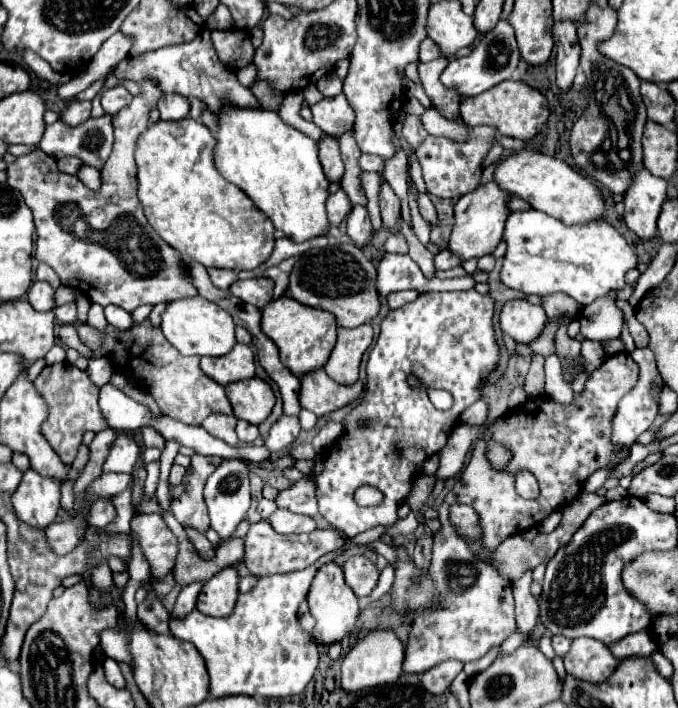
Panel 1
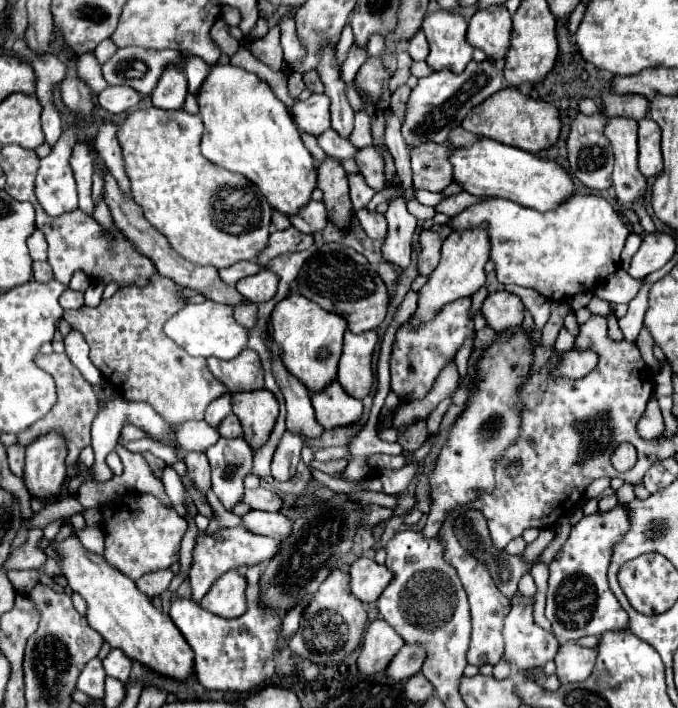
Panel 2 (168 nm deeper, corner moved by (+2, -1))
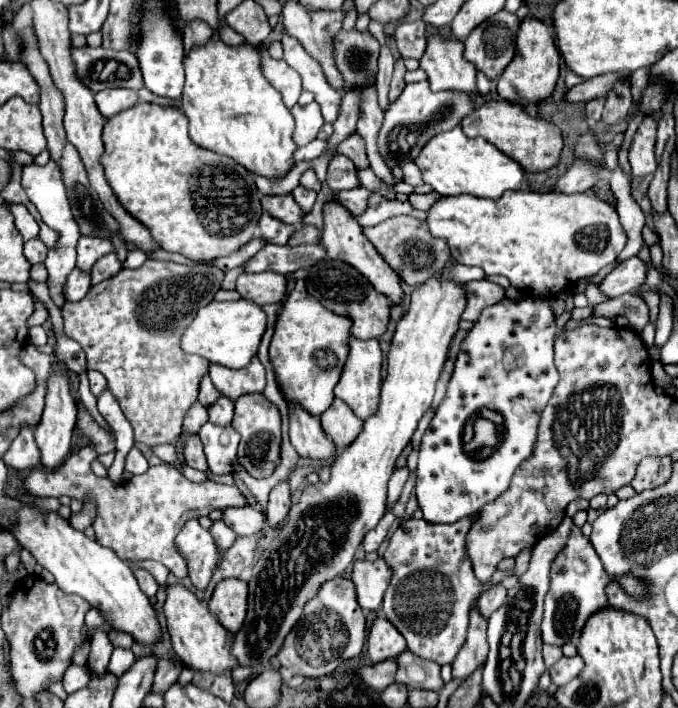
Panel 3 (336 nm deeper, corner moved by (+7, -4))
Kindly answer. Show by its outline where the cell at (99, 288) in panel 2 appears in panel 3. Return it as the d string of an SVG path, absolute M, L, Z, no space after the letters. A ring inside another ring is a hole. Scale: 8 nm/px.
M115 252L105 254L91 268L91 286L95 286L95 284L99 284L99 282L103 282L103 280L107 280L111 276L115 276L119 270L121 270L121 262L119 262L117 254Z

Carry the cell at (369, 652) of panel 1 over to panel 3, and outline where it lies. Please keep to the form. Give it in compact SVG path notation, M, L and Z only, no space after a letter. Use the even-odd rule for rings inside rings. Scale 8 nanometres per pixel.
M377 616L367 638L369 660L373 664L383 662L399 656L405 648L407 648L405 638L397 632L397 628L393 628L393 624L389 624L389 620L385 620L383 616Z

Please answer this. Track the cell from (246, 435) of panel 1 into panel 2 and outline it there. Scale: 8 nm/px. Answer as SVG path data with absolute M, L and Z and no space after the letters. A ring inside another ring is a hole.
M230 413L230 417L222 419L222 425L218 425L218 433L220 437L242 437L242 427L240 427L238 417Z

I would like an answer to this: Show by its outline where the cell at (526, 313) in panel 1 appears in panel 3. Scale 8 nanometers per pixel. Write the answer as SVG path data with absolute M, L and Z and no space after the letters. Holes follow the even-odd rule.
M489 280L467 282L465 288L467 288L467 308L461 318L469 320L469 322L477 322L485 308L495 306L507 298L505 290Z

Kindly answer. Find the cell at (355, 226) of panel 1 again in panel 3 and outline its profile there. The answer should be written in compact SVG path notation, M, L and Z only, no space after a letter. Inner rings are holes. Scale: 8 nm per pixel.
M335 154L331 164L329 164L327 184L331 190L351 190L351 188L361 186L353 162L341 154Z

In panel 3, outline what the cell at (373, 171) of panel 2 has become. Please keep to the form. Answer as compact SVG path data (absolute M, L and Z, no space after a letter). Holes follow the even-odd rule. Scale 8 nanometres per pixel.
M353 134L349 136L347 140L343 140L339 146L337 146L337 154L343 154L347 156L357 170L365 170L369 168L369 160L367 160L367 154L365 154L365 142L361 140L361 136Z

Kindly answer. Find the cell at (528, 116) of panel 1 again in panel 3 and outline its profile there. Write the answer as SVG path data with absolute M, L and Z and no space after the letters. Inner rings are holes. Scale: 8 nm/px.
M487 100L479 108L475 108L469 116L463 118L461 128L465 136L475 138L481 136L493 146L497 146L501 152L505 152L509 158L517 160L523 170L527 172L543 172L557 164L563 140L561 130L551 124L545 118L529 116L519 104L511 104L507 100Z

